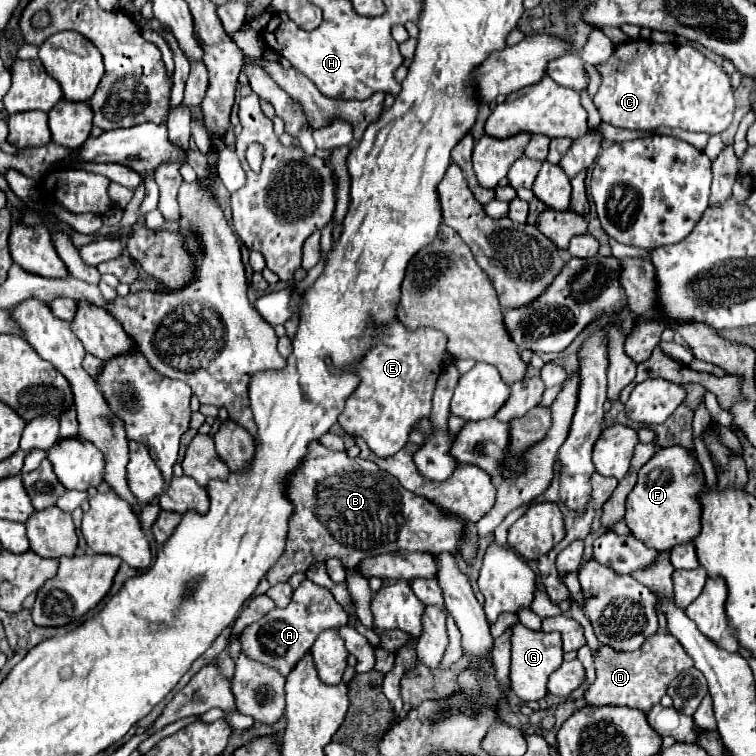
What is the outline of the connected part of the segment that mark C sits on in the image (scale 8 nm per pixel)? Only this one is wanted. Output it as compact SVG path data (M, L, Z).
M628 40L618 44L614 54L604 64L598 64L596 70L602 76L602 84L594 94L594 104L606 124L630 130L668 126L720 134L732 122L734 90L730 74L690 44Z

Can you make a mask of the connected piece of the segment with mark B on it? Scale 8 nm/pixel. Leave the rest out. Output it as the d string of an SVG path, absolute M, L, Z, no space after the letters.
M318 440L308 444L308 454L290 474L286 496L294 504L288 520L286 550L268 570L268 582L280 584L296 572L306 572L320 558L342 558L344 568L358 566L360 560L396 550L410 552L454 552L464 524L454 514L442 512L436 504L400 486L374 462L350 458L346 452L332 452Z

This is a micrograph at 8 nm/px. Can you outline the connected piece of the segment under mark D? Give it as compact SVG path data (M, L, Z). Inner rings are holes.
M648 638L644 646L626 654L610 646L600 646L594 652L596 680L586 690L584 700L588 706L628 706L648 714L650 708L658 704L660 698L666 694L668 684L680 674L680 670L686 670L690 666L694 666L694 662L692 658L688 658L688 654L676 642L676 638L664 638L664 642L660 642L660 652L658 652L658 638ZM646 644L652 652L646 652Z

